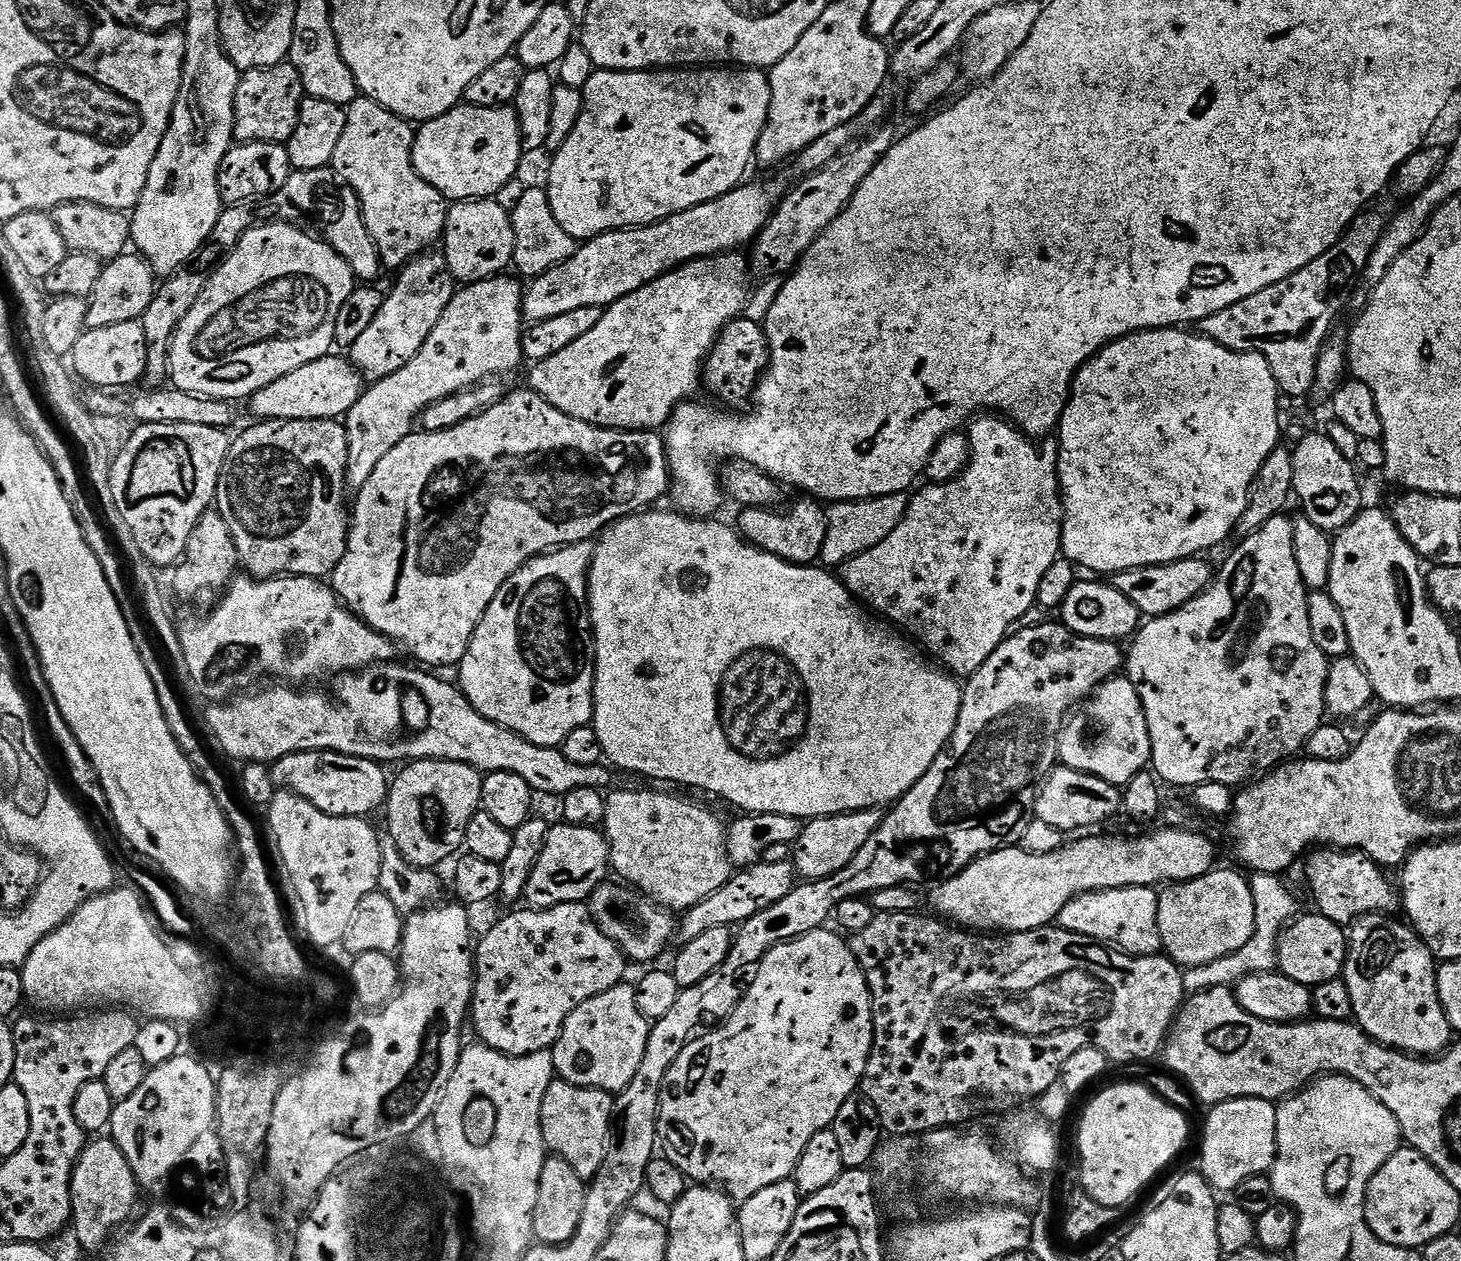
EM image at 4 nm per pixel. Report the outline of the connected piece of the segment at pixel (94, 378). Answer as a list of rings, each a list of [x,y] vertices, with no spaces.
[[[131,320],[130,322],[118,322],[118,326],[102,326],[101,328],[89,327],[87,332],[82,334],[82,338],[78,339],[78,344],[70,355],[74,365],[74,372],[81,380],[92,384],[96,390],[124,390],[120,388],[128,388],[131,384],[136,384],[139,380],[145,379],[148,371],[148,338],[143,323],[140,320]]]

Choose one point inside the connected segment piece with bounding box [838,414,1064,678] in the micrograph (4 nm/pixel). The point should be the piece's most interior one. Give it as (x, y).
(964, 564)

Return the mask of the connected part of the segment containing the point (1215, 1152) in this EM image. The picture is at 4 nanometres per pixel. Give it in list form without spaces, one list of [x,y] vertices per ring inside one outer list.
[[[1234,1098],[1215,1105],[1204,1124],[1204,1137],[1200,1140],[1199,1171],[1217,1193],[1235,1193],[1246,1178],[1271,1173],[1276,1161],[1278,1142],[1277,1105],[1262,1098]]]

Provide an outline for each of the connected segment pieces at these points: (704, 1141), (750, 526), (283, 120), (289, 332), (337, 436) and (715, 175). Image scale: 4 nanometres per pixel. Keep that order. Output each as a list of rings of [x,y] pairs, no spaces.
[[[827,927],[819,928],[797,940],[788,940],[785,944],[774,946],[774,950],[766,953],[755,969],[756,977],[753,978],[752,985],[749,988],[747,985],[731,1018],[692,1039],[686,1050],[678,1054],[678,1062],[670,1066],[660,1087],[658,1136],[663,1147],[665,1144],[669,1148],[666,1159],[674,1162],[674,1166],[678,1166],[678,1170],[682,1170],[689,1181],[699,1182],[704,1186],[719,1186],[733,1201],[743,1202],[758,1194],[758,1190],[766,1190],[766,1186],[774,1186],[774,1182],[789,1179],[795,1173],[798,1158],[802,1158],[802,1150],[806,1150],[810,1138],[831,1129],[834,1118],[838,1118],[838,1110],[842,1110],[842,1102],[857,1095],[860,1079],[864,1077],[872,1053],[872,991],[868,988],[868,977],[864,975],[862,966],[854,958],[851,943],[839,931],[828,931]]]
[[[812,498],[809,504],[796,504],[789,512],[773,510],[768,506],[748,506],[737,520],[735,527],[749,544],[774,554],[791,564],[815,565],[822,554],[822,546],[826,542],[826,522],[828,514],[821,501]]]
[[[290,62],[275,64],[273,68],[252,68],[243,73],[234,100],[235,139],[240,142],[273,140],[287,145],[298,126],[298,114],[305,98],[302,78]]]
[[[265,222],[257,224],[255,228],[248,228],[246,234],[242,234],[242,238],[236,249],[230,254],[230,258],[226,258],[224,265],[210,278],[210,282],[206,286],[206,290],[202,290],[198,302],[194,302],[194,310],[190,310],[190,314],[182,320],[173,337],[170,346],[170,380],[175,388],[183,392],[192,392],[195,396],[207,396],[209,400],[247,401],[258,390],[270,386],[270,382],[278,382],[278,378],[298,370],[310,362],[321,360],[323,356],[327,356],[333,351],[336,344],[338,310],[342,310],[346,298],[350,298],[358,281],[352,275],[352,265],[342,259],[329,244],[317,237],[315,240],[310,233],[303,232],[302,229],[296,227],[300,226],[292,222]]]
[[[267,420],[253,424],[237,439],[233,439],[230,448],[230,459],[226,465],[226,471],[220,481],[220,487],[216,489],[215,507],[226,518],[226,526],[230,526],[230,534],[234,534],[236,554],[241,565],[244,564],[253,577],[261,581],[279,578],[282,576],[315,576],[317,578],[331,577],[333,570],[342,562],[342,558],[348,549],[348,534],[350,531],[350,504],[344,499],[350,496],[348,486],[348,454],[349,440],[348,429],[337,420]]]
[[[680,66],[675,70],[643,72],[597,70],[593,72],[590,82],[586,82],[582,91],[584,109],[578,118],[578,126],[574,126],[564,145],[555,149],[553,156],[556,157],[552,160],[552,169],[548,172],[548,184],[546,183],[550,210],[554,210],[558,226],[562,226],[562,230],[566,230],[566,234],[570,234],[578,242],[587,242],[604,232],[615,232],[621,228],[641,228],[643,224],[657,224],[660,220],[670,218],[682,210],[690,210],[702,202],[710,202],[737,187],[747,177],[744,175],[748,172],[748,163],[753,163],[758,138],[768,121],[772,97],[767,71],[739,66]]]

